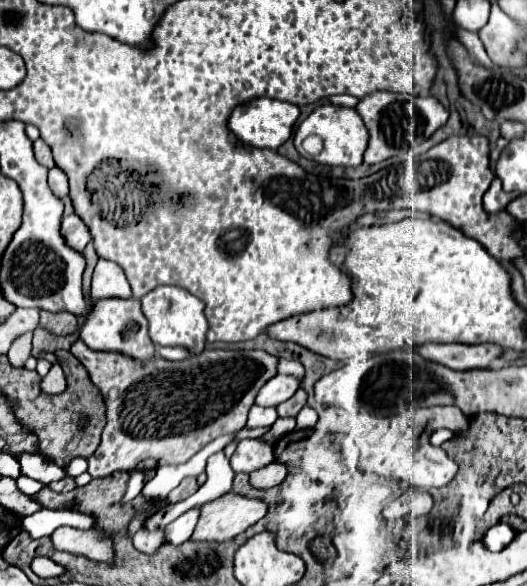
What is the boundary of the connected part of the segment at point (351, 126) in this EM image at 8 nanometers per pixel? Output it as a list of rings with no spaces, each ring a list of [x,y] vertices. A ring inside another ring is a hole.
[[[327,104],[327,106],[315,108],[315,112],[309,114],[309,116],[299,124],[293,142],[295,142],[297,152],[299,152],[301,156],[305,156],[305,158],[311,158],[311,160],[315,160],[315,162],[319,162],[319,164],[327,164],[327,166],[345,166],[345,168],[347,168],[347,166],[359,166],[359,164],[363,162],[363,152],[365,152],[367,142],[369,142],[369,132],[367,132],[367,128],[365,128],[365,124],[363,124],[363,120],[361,120],[361,116],[357,114],[355,108],[341,108],[341,106]],[[311,134],[319,136],[319,138],[323,140],[323,144],[325,144],[325,146],[323,146],[323,152],[321,152],[319,156],[307,154],[307,152],[303,150],[303,146],[301,146],[303,140],[305,140],[307,136],[311,136]]]

